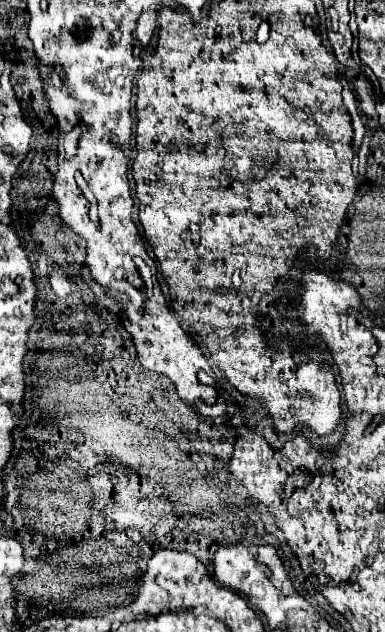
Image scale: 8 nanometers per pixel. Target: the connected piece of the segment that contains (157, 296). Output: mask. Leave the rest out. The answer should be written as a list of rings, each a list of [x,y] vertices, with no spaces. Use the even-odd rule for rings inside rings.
[[[154,282],[152,296],[144,300],[144,314],[138,322],[126,322],[126,332],[130,334],[134,346],[136,346],[136,356],[142,362],[146,370],[152,370],[174,386],[178,392],[178,398],[188,404],[192,410],[196,410],[196,404],[214,404],[218,400],[218,390],[210,384],[202,384],[198,380],[198,370],[206,368],[206,356],[202,348],[196,344],[196,340],[180,326],[180,322],[174,318],[174,312],[168,308],[164,294],[160,290],[160,284]],[[152,340],[160,340],[160,344],[152,344]]]

